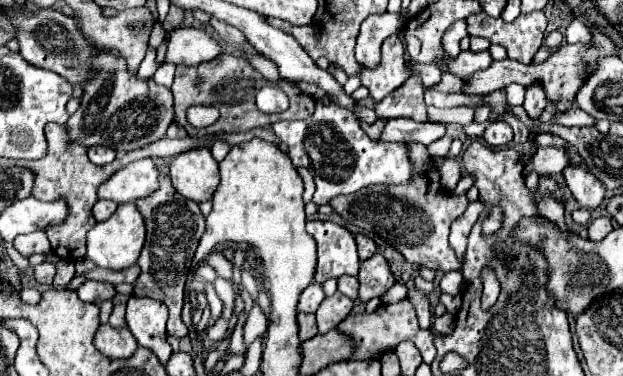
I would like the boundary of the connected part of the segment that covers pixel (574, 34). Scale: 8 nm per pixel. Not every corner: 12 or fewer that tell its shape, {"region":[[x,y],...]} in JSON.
{"region":[[573,19],[566,28],[569,44],[590,44],[592,34],[579,20]]}

